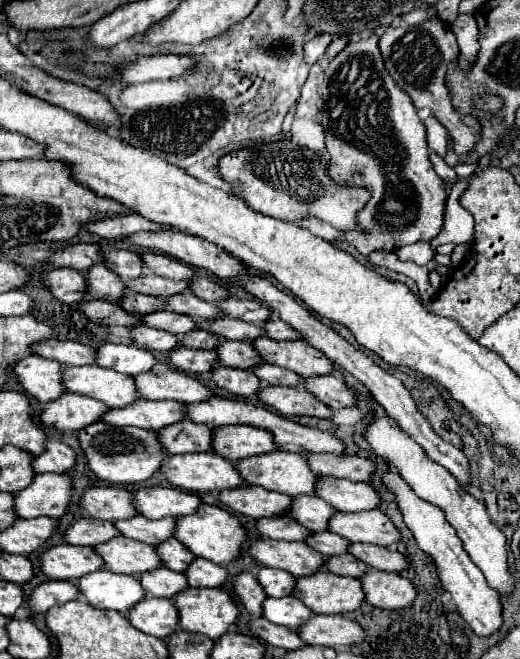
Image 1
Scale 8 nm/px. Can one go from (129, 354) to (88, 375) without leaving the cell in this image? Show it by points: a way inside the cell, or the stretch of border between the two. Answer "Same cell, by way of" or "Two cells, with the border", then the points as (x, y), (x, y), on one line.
Two cells, with the border (95, 364), (99, 365), (100, 367), (105, 367), (114, 371), (119, 371), (120, 373), (131, 375), (132, 377), (134, 377)

